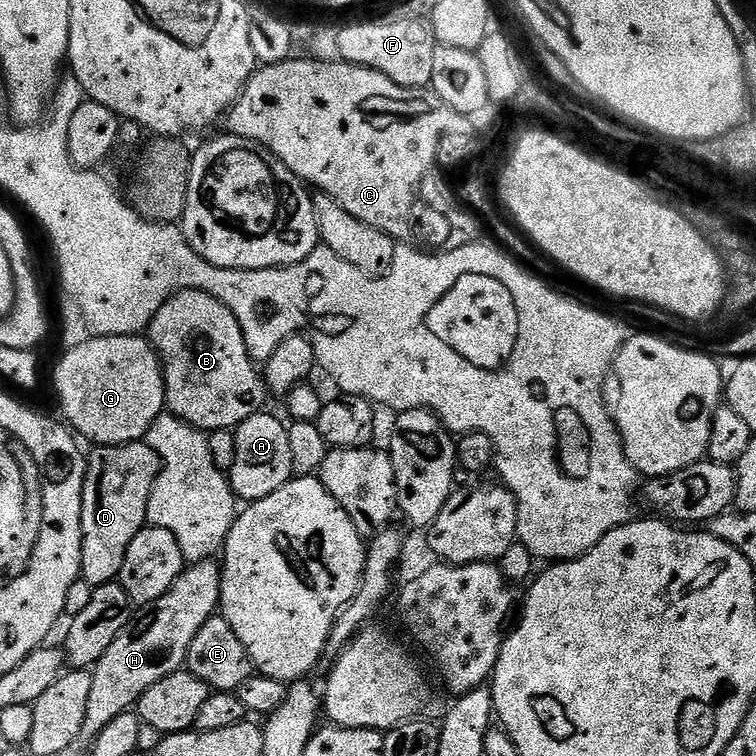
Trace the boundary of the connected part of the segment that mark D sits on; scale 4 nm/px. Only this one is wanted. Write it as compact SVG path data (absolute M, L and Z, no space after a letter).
M146 442L109 444L95 451L87 457L84 473L80 574L86 583L99 586L119 577L130 542L146 527L150 494L160 473L160 456Z

